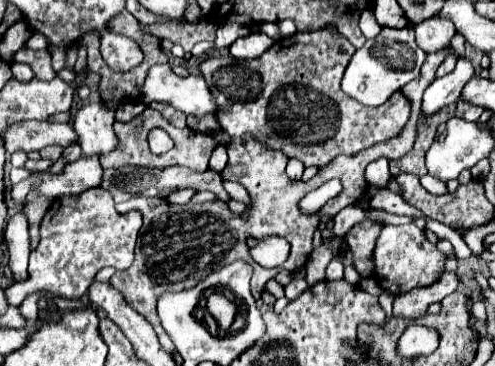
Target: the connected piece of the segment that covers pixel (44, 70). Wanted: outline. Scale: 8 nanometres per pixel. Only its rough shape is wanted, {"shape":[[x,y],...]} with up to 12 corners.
{"shape":[[23,47],[17,61],[27,63],[37,79],[51,81],[47,51]]}

